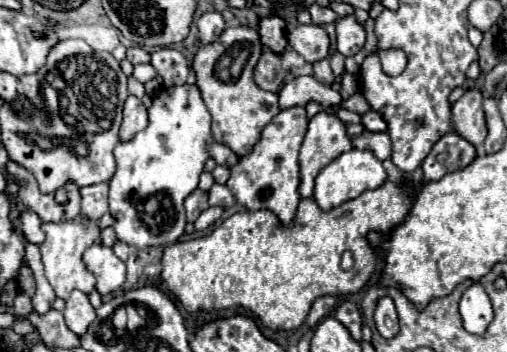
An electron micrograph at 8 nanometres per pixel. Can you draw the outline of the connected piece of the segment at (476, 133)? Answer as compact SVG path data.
M466 90L466 94L452 104L452 132L464 140L480 146L486 138L486 120L482 112L480 90Z

